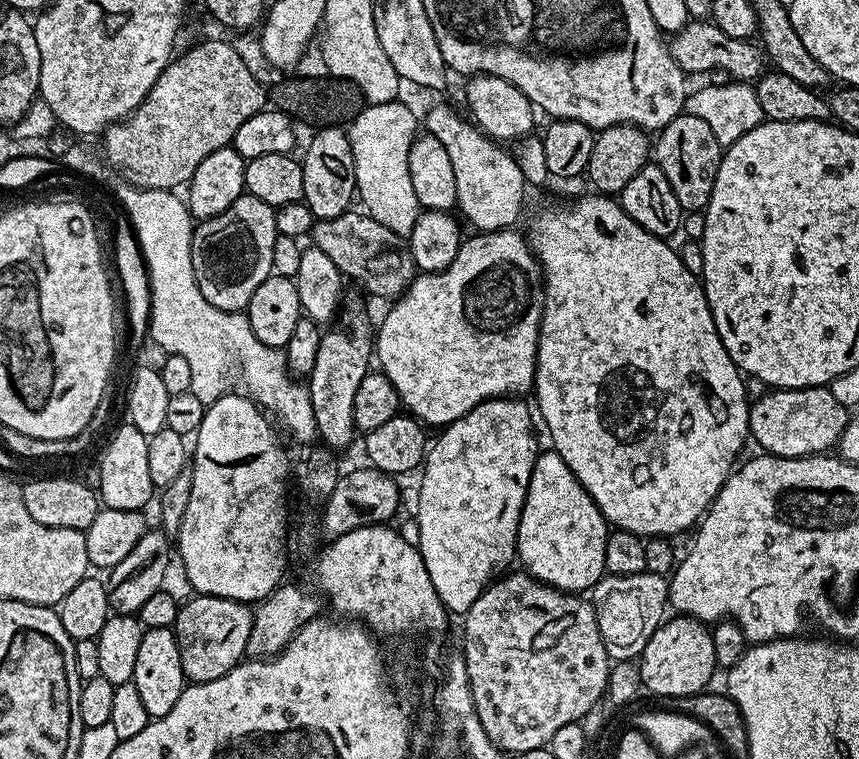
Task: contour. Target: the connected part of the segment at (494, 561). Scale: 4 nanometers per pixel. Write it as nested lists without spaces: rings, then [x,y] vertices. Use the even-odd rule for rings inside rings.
[[[495,396],[462,414],[441,431],[444,433],[437,440],[431,441],[419,473],[420,493],[416,496],[414,519],[420,531],[422,562],[426,562],[426,574],[430,574],[440,601],[449,613],[458,616],[468,612],[488,585],[509,567],[507,564],[517,559],[516,531],[538,455],[532,433],[534,412],[520,400],[523,399]]]

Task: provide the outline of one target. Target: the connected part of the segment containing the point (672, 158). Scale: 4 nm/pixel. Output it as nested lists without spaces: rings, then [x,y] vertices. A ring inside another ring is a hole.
[[[681,114],[674,117],[665,128],[659,129],[657,136],[660,137],[654,140],[654,163],[662,170],[662,174],[666,174],[666,182],[670,182],[674,198],[678,198],[685,213],[703,213],[714,190],[722,155],[722,147],[710,130],[709,123],[702,118]]]

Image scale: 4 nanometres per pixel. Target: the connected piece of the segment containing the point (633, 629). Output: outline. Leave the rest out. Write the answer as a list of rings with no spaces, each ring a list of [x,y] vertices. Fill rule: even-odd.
[[[647,571],[629,576],[605,575],[591,589],[590,603],[596,611],[598,630],[608,651],[609,661],[635,661],[644,651],[646,642],[666,619],[668,580],[658,573]]]

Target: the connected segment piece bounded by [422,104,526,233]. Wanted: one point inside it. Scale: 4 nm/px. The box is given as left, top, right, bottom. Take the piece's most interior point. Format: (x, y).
(491, 186)

